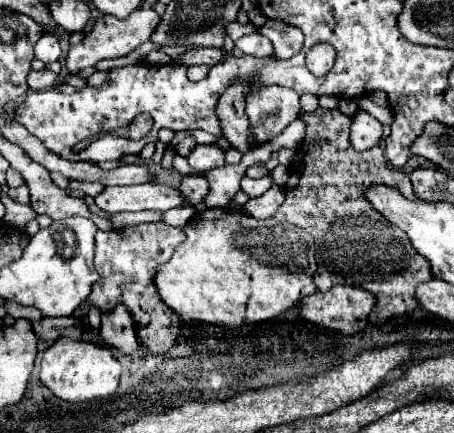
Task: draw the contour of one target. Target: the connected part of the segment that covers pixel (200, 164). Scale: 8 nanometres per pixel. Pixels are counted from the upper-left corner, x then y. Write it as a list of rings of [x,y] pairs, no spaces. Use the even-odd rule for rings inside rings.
[[[197,144],[193,148],[193,152],[187,156],[187,160],[189,160],[191,168],[195,168],[197,172],[219,168],[225,164],[223,150],[217,148],[215,144]]]

